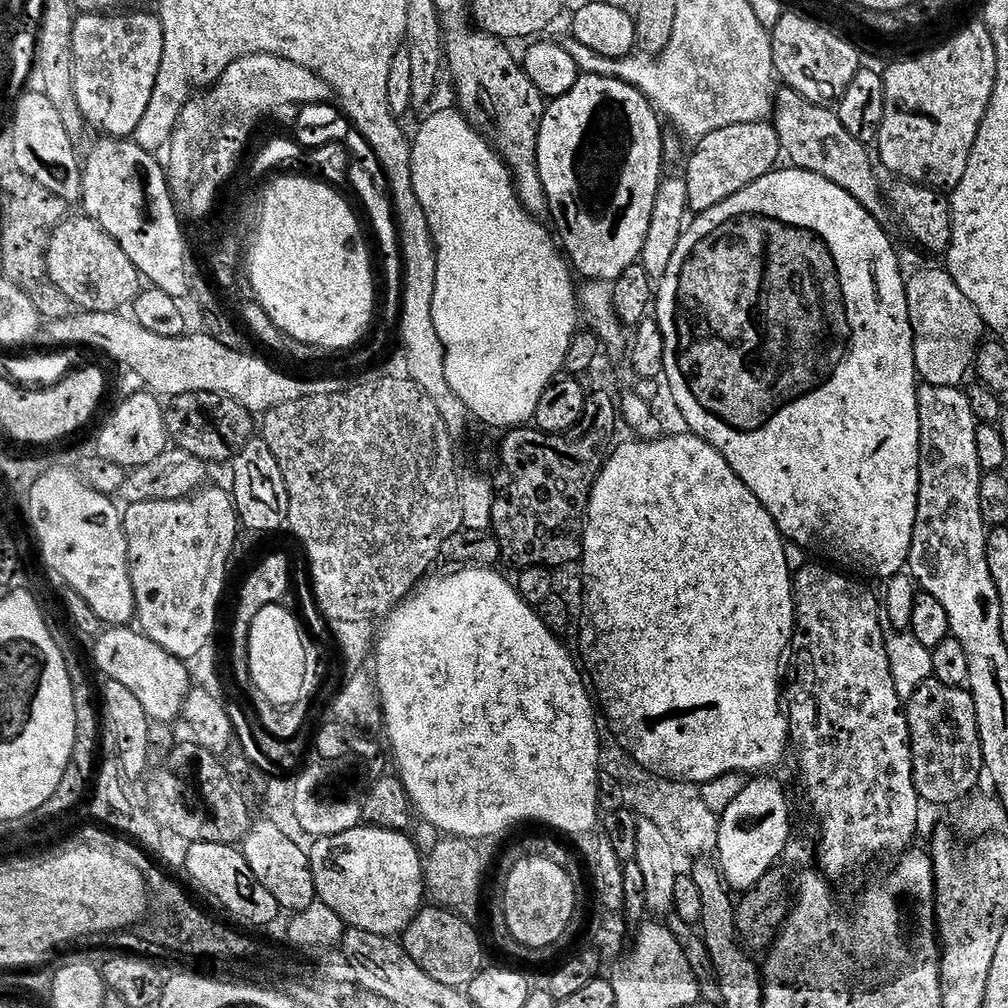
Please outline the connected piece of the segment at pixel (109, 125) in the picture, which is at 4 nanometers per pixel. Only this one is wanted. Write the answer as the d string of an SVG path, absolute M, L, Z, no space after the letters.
M136 12L133 16L112 15L116 14L80 14L75 17L74 97L89 125L101 128L108 136L132 138L138 130L138 122L142 122L142 114L146 114L146 106L150 106L150 94L154 94L158 66L162 66L163 28L156 14L147 16L144 12Z

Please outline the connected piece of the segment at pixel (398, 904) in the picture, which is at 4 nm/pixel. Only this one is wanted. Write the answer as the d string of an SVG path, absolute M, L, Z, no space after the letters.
M356 824L352 829L346 830L340 836L333 837L332 850L336 853L336 861L326 866L322 874L315 881L315 893L318 898L330 908L335 908L337 915L360 916L364 924L372 924L372 928L399 928L400 922L408 924L408 917L415 919L417 901L421 886L419 880L419 867L416 865L416 852L412 852L412 844L408 841L412 838L407 831L395 832L395 827L362 826Z

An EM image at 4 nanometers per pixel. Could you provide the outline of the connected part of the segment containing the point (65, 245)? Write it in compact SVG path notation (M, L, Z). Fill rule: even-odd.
M87 216L70 223L65 232L54 232L48 250L47 272L52 285L67 303L81 311L121 311L129 307L144 288L143 277L122 250L118 239Z

